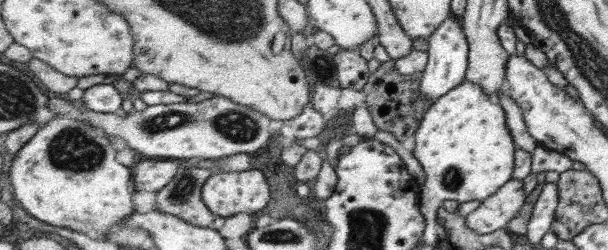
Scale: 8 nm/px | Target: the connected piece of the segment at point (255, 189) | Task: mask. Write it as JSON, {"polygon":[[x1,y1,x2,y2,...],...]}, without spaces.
{"polygon":[[261,170,223,172,204,184,202,198,215,215,225,219,242,213,255,216,271,203,271,188]]}

